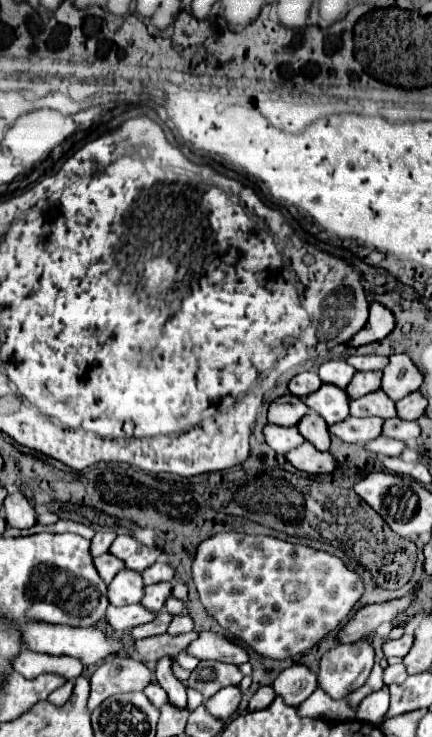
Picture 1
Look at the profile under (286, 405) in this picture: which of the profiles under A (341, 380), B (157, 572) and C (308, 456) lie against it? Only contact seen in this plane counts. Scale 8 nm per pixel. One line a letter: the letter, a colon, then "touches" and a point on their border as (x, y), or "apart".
A: apart
B: apart
C: apart

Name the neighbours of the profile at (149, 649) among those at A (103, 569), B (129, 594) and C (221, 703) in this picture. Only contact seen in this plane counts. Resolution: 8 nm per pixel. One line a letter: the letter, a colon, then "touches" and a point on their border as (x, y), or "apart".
A: apart
B: apart
C: apart

